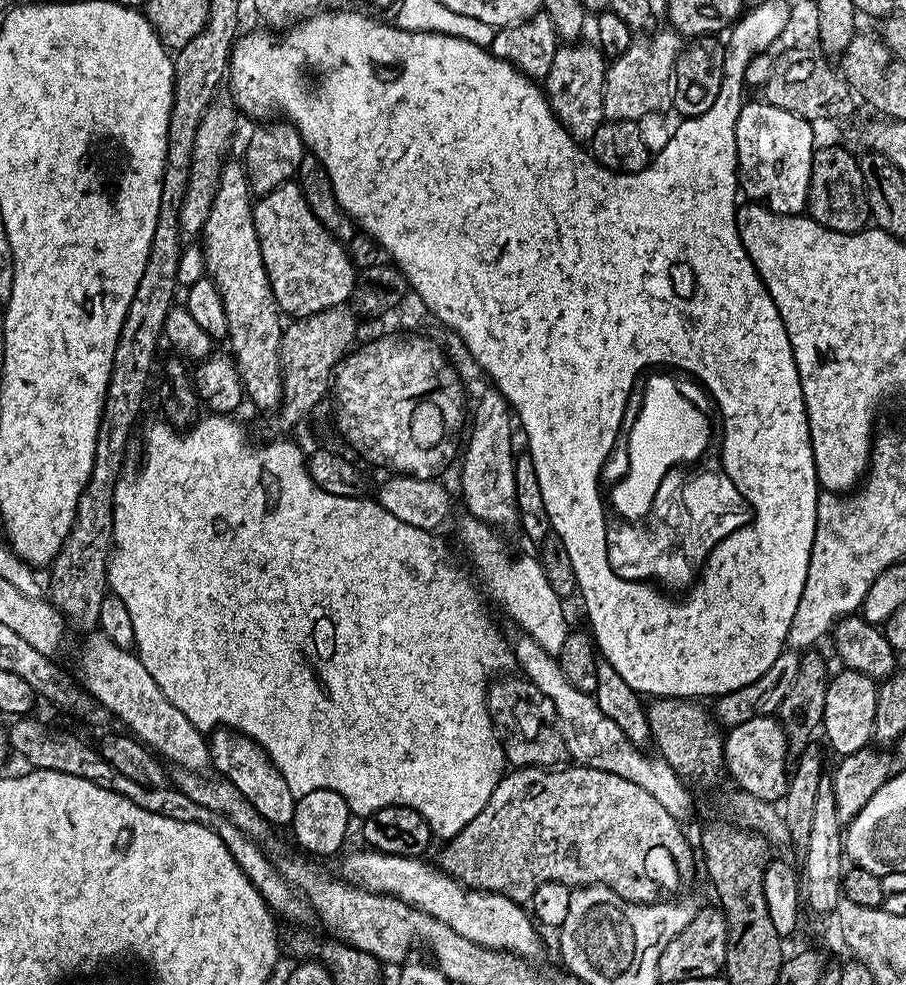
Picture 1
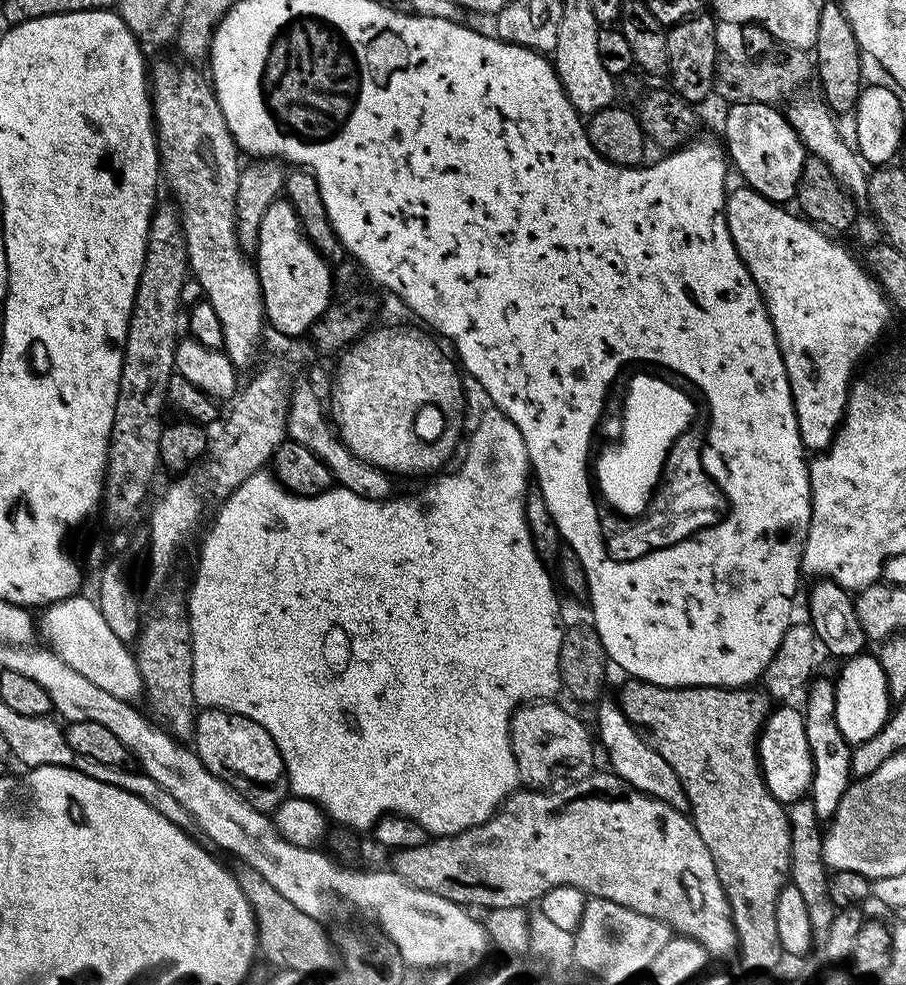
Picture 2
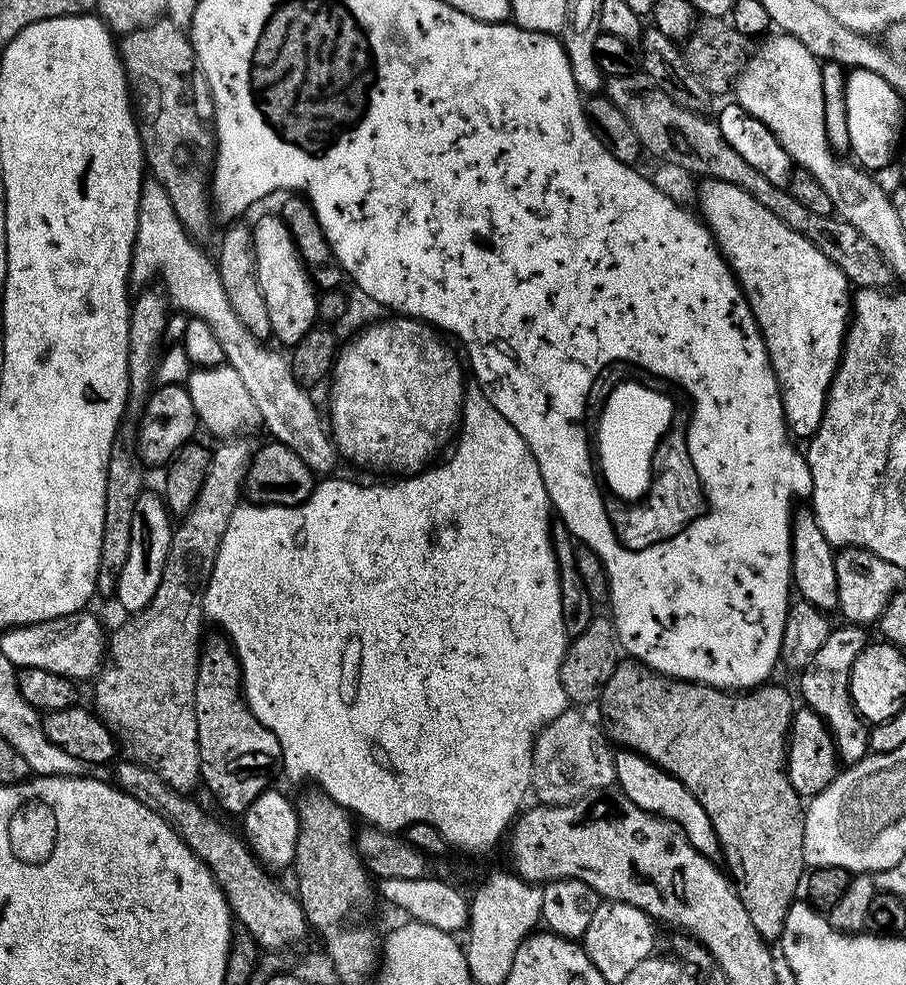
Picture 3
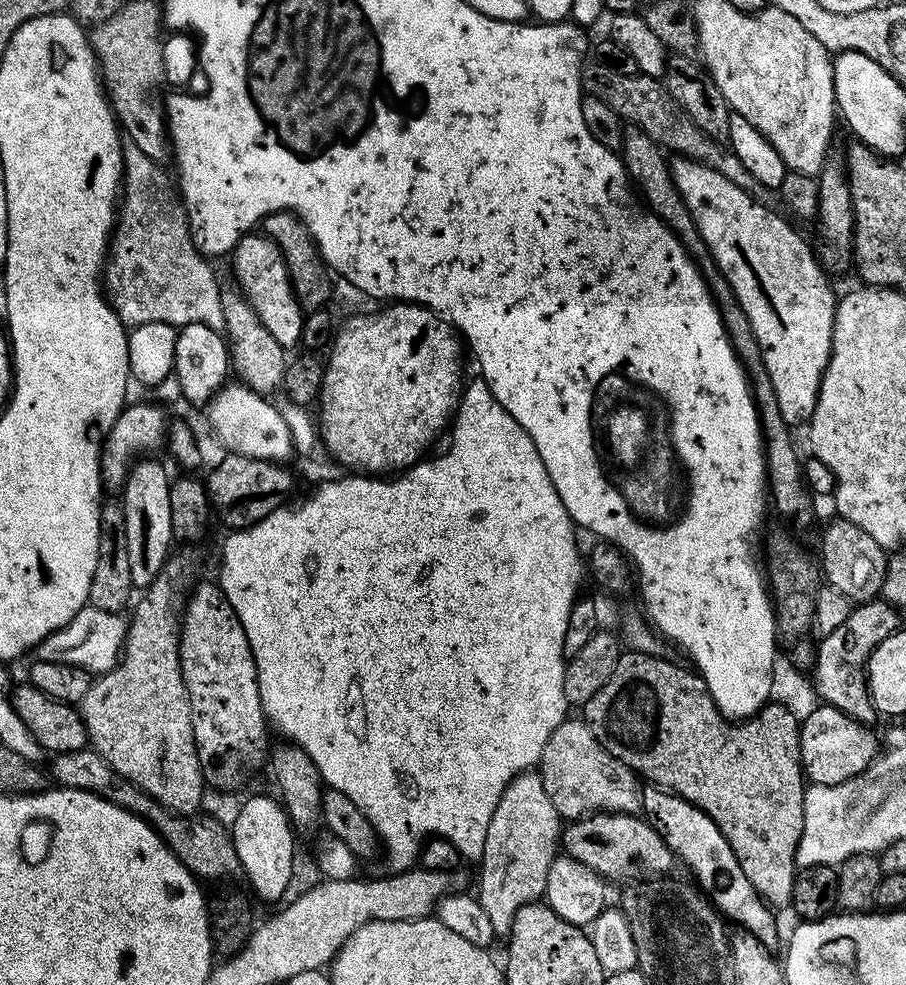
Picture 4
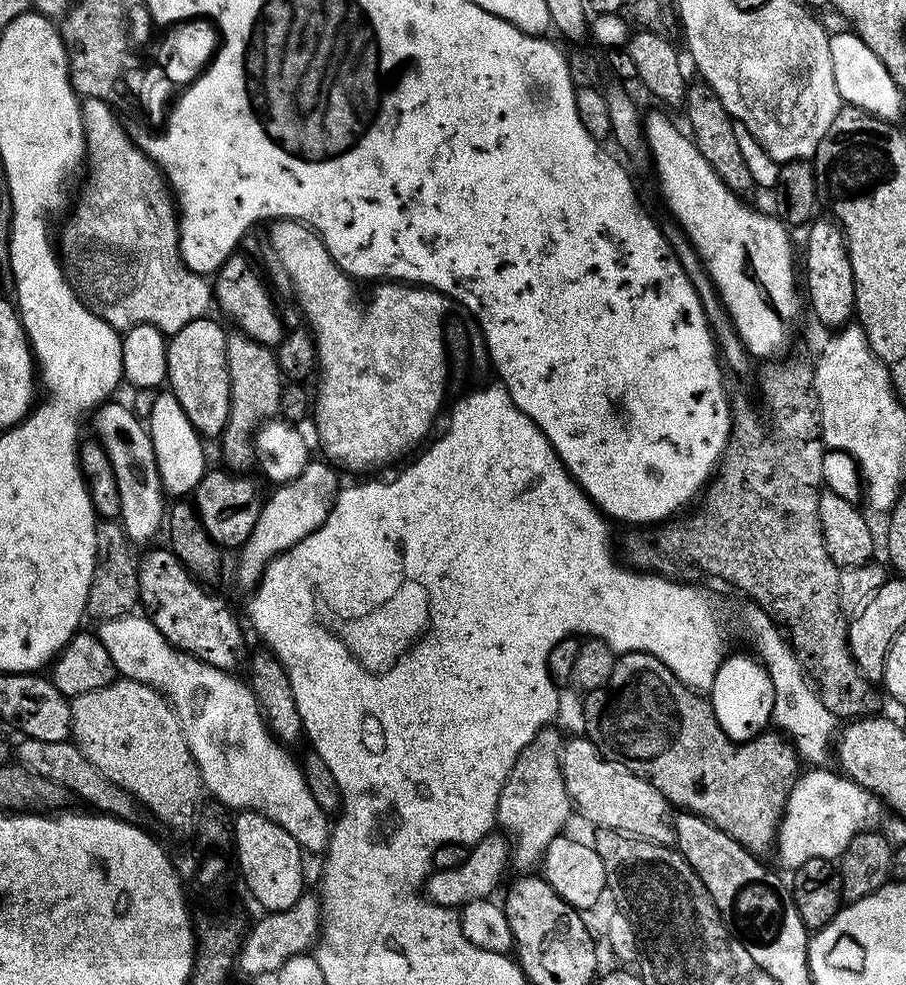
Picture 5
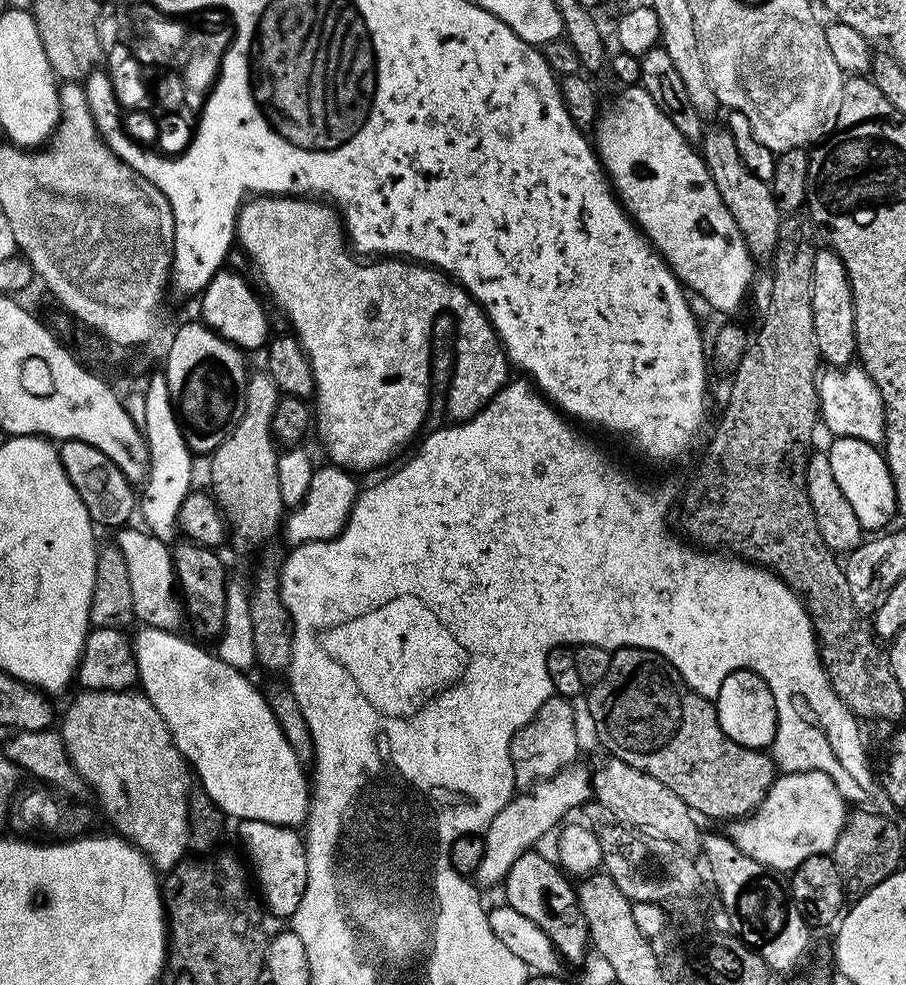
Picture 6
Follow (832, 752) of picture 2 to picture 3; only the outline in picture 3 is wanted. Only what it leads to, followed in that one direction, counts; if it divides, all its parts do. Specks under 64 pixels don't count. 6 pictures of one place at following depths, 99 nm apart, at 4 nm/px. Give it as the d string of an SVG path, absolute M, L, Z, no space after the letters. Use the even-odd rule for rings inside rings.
M841 623L833 627L832 633L818 646L814 658L805 668L799 669L800 696L807 707L813 708L824 719L828 732L832 735L832 744L836 747L836 754L841 765L857 764L863 756L869 755L868 734L869 725L856 713L852 701L850 686L850 670L854 670L854 658L862 654L862 650L870 642L865 629L858 624Z

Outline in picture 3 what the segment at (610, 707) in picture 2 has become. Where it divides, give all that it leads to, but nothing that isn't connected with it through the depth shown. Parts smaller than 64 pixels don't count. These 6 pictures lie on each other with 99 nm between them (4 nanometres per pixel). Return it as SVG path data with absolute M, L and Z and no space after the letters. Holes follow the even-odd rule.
M627 750L615 753L614 770L619 791L624 792L626 798L634 802L634 806L677 824L690 846L694 846L694 850L698 850L703 856L715 857L719 853L720 843L714 834L714 826L710 826L710 818L706 818L706 810L702 810L698 798L694 798L694 794L690 794L690 790L686 790L686 786L682 786L678 778L674 778L646 757Z

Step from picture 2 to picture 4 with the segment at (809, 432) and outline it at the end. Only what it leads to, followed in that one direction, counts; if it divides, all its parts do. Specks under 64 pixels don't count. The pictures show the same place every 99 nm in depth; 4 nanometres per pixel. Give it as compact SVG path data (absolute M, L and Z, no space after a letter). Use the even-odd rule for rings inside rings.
M676 158L671 161L671 166L672 181L678 186L678 190L686 202L686 206L690 210L690 214L694 218L694 222L698 226L698 230L702 234L706 246L710 250L710 254L715 258L721 274L726 278L726 282L730 282L730 286L734 290L734 294L738 298L738 302L742 306L746 318L750 318L750 326L754 326L754 338L758 338L758 346L762 350L762 362L766 366L766 374L770 374L770 386L774 386L774 394L778 398L778 410L782 410L782 418L790 426L797 426L796 424L800 424L800 426L807 425L814 414L814 406L818 398L820 383L827 368L827 362L831 358L832 327L835 324L838 296L837 293L832 293L832 288L828 285L829 273L822 267L814 248L811 248L778 213L771 212L764 204L759 204L756 201L757 197L753 193L734 186L734 182L722 178L722 174L718 174L718 170L708 168L704 164L699 164L697 160Z

